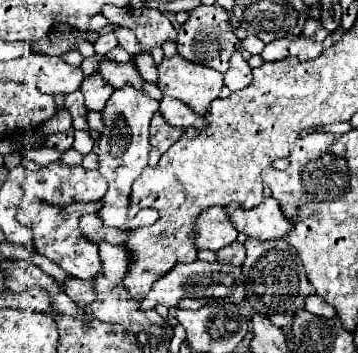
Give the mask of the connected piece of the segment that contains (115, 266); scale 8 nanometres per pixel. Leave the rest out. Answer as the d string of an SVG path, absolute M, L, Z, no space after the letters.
M101 243L99 245L99 259L101 259L101 273L97 273L91 281L93 285L93 291L97 295L97 301L91 303L91 313L93 317L97 317L99 321L107 321L107 323L115 323L115 325L121 325L127 333L131 335L139 335L141 331L147 331L149 325L157 323L157 325L163 325L163 319L159 317L159 313L155 309L149 309L149 311L141 311L139 309L139 303L141 299L129 299L125 295L125 289L123 289L123 275L125 275L125 267L129 263L129 253L125 253L123 247L113 247L113 245L107 245L107 243Z

